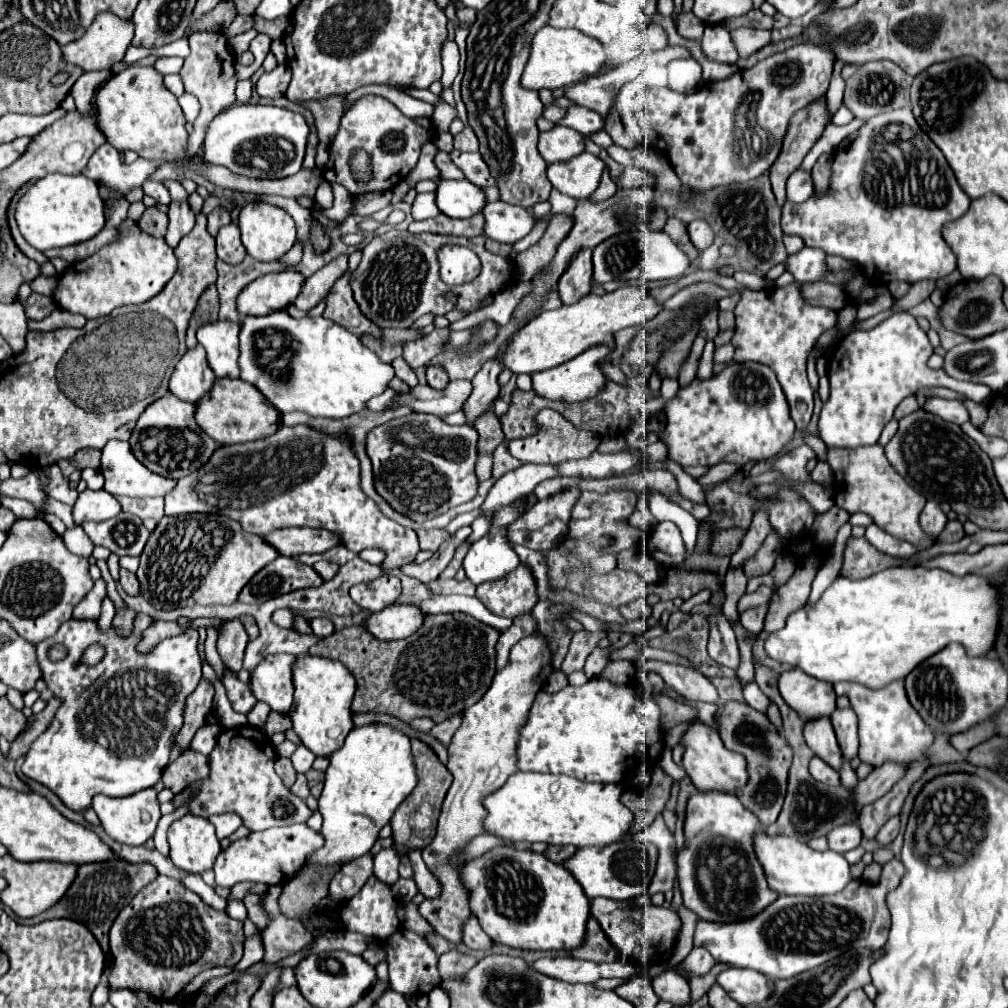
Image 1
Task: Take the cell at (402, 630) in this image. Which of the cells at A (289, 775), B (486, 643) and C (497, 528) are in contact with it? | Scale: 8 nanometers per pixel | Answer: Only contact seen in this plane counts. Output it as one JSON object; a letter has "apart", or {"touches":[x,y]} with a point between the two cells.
{"A":"apart","B":{"touches":[393,639]},"C":"apart"}

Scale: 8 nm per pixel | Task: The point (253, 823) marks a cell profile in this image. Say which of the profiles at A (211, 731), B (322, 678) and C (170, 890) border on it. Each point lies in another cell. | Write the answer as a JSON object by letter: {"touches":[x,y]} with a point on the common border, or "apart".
{"A":{"touches":[215,742]},"B":"apart","C":"apart"}

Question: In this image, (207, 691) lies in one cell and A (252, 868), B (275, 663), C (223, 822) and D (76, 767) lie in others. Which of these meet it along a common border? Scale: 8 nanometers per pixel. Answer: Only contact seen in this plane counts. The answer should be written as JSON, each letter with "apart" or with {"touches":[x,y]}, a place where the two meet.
{"A":"apart","B":"apart","C":"apart","D":{"touches":[183,711]}}

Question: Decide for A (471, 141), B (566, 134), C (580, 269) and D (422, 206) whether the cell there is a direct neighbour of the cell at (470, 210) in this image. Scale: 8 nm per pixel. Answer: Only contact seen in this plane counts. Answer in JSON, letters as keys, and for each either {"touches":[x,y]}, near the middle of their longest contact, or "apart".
{"A":"apart","B":"apart","C":"apart","D":{"touches":[437,203]}}

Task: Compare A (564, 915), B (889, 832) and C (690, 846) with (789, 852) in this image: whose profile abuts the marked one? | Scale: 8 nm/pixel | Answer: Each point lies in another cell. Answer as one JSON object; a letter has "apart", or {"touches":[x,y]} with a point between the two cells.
{"A":"apart","B":"apart","C":{"touches":[762,865]}}

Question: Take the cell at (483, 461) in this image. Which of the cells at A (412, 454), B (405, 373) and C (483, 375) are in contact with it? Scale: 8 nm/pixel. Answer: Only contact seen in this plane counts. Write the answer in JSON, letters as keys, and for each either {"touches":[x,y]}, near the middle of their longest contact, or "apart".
{"A":{"touches":[476,453]},"B":"apart","C":{"touches":[481,416]}}

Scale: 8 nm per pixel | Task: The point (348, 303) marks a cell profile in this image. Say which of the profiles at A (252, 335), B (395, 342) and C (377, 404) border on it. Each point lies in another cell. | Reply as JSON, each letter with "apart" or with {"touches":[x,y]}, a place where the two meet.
{"A":{"touches":[340,325]},"B":{"touches":[370,333]},"C":"apart"}

